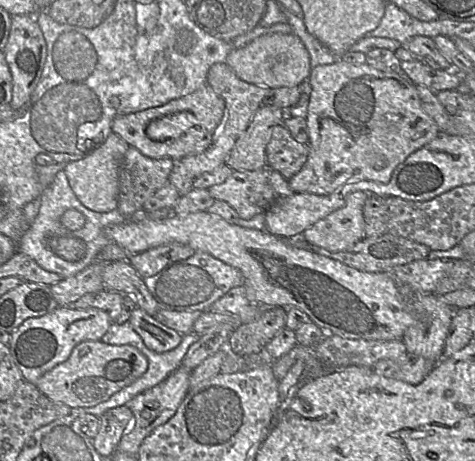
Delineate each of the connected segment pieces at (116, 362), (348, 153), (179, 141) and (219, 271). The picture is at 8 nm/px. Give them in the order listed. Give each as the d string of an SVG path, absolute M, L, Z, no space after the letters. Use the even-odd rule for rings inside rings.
M101 340L85 341L76 345L66 361L46 372L35 385L50 400L72 409L93 407L132 384L147 368L147 358L133 346L109 345Z
M336 60L332 64L312 67L307 79L311 92L309 96L308 111L305 118L309 134L309 156L302 169L288 180L289 188L294 193L311 193L328 195L340 186L360 180L371 180L386 183L390 180L394 169L402 163L410 154L420 149L440 134L438 125L422 108L416 85L406 78L403 73L378 70L367 63L352 64L342 60Z
M207 84L161 106L117 115L112 122L112 131L147 157L181 160L201 153L210 146L224 115L224 99Z
M196 252L187 259L167 265L154 276L144 279L145 285L161 308L170 311L205 311L230 289L242 286L245 278L240 270L214 256Z

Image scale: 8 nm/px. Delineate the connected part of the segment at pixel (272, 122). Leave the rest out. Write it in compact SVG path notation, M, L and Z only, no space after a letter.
M262 105L245 132L236 141L225 164L234 171L254 171L267 167L266 147L274 126L283 123L286 110Z

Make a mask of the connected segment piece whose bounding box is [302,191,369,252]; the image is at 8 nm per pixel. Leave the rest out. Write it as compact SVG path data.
M363 191L349 194L341 208L307 228L302 236L308 244L331 252L350 249L365 238L363 206L368 196Z

